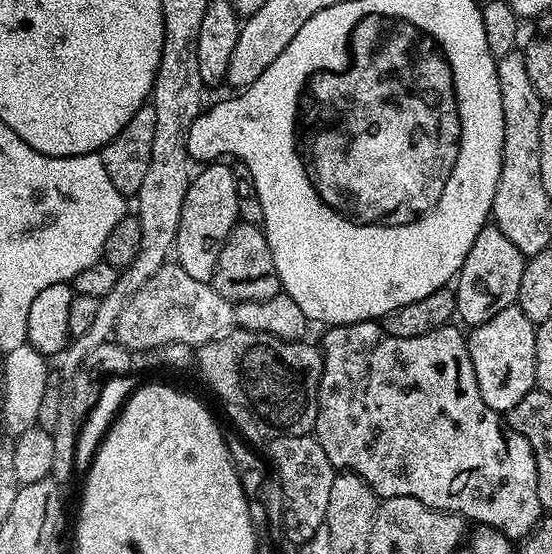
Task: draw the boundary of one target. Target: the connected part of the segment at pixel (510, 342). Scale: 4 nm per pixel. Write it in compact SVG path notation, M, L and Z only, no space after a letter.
M517 307L503 309L496 313L492 321L484 321L469 332L466 344L468 353L472 357L472 369L476 369L476 385L480 387L480 397L492 410L505 413L516 405L530 391L535 390L534 374L536 373L536 324L524 317L524 313Z

